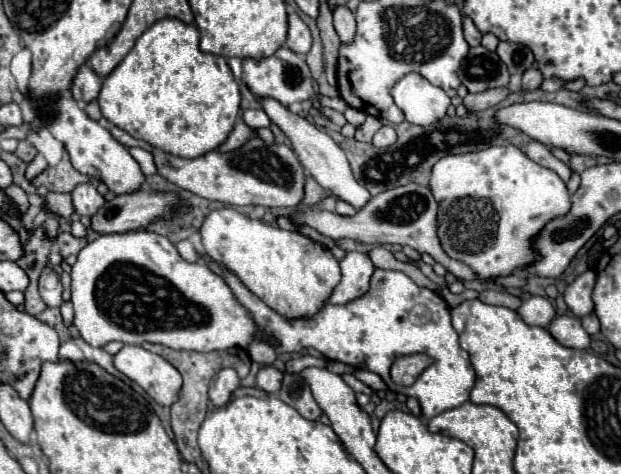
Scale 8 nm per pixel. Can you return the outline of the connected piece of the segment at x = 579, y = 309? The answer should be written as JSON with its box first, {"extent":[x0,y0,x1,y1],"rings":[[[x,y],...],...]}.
{"extent":[565,269,597,317],"rings":[[[593,269],[579,275],[567,289],[565,289],[565,303],[577,317],[585,317],[593,311],[593,287],[595,287],[597,275]]]}

